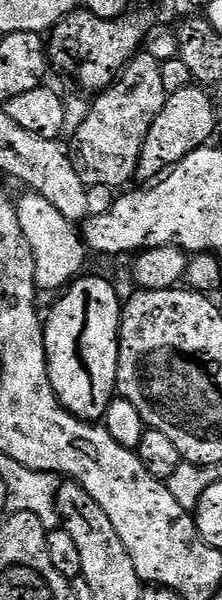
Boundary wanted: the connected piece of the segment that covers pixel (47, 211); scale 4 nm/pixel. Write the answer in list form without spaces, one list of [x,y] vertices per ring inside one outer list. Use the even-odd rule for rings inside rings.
[[[25,192],[21,199],[16,199],[19,228],[23,228],[23,236],[33,253],[35,260],[35,276],[38,291],[64,291],[65,287],[86,269],[85,254],[87,247],[78,227],[67,221],[47,200],[32,192]]]

